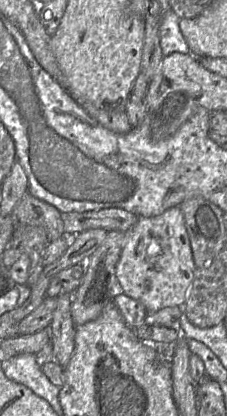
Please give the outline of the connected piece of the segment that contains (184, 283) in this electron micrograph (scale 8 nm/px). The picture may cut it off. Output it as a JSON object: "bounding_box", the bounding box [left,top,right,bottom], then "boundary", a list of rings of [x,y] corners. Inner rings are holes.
{"bounding_box":[115,206,194,313],"boundary":[[[173,206],[157,216],[138,218],[137,222],[125,232],[125,243],[122,247],[119,260],[116,264],[115,274],[118,282],[118,290],[128,297],[139,301],[145,307],[148,313],[155,313],[167,307],[183,307],[194,277],[194,261],[185,226],[184,215],[179,206]]]}

